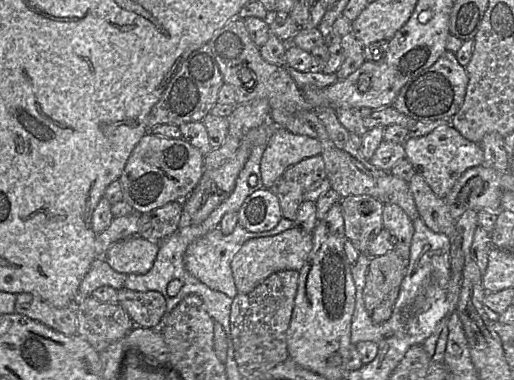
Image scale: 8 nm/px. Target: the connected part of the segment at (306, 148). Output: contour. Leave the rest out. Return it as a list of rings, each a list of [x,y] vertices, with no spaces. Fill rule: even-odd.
[[[278,128],[265,145],[261,158],[260,176],[263,187],[269,189],[289,166],[320,154],[321,143],[317,139]]]

